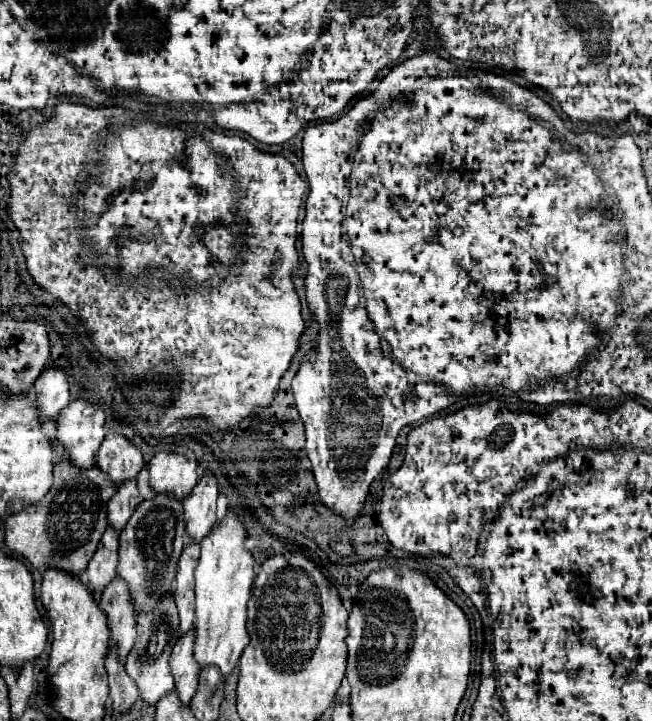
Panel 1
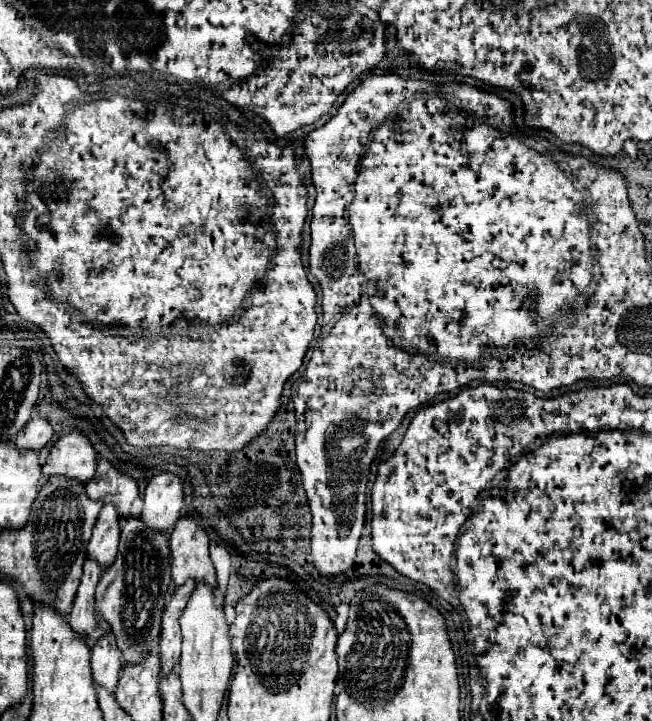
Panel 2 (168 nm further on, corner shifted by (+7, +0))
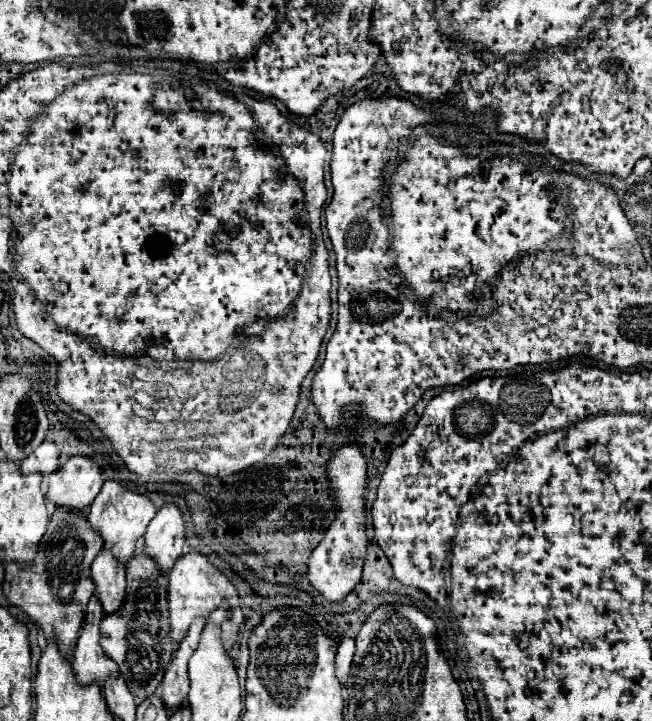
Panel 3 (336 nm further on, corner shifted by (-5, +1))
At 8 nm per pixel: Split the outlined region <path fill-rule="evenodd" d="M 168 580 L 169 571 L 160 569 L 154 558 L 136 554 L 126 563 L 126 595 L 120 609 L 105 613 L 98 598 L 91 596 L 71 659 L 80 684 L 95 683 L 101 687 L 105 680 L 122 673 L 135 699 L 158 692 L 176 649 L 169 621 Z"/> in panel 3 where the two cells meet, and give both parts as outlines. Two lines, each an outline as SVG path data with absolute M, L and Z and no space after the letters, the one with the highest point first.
M136 554L125 568L126 595L121 608L103 613L100 644L108 657L116 662L119 673L135 699L148 698L160 689L164 672L176 649L171 638L168 610L169 571L160 569L149 554Z
M91 596L71 659L78 682L83 685L95 683L101 687L105 680L119 674L118 665L105 654L100 644L103 638L100 627L103 613L103 606L98 598Z

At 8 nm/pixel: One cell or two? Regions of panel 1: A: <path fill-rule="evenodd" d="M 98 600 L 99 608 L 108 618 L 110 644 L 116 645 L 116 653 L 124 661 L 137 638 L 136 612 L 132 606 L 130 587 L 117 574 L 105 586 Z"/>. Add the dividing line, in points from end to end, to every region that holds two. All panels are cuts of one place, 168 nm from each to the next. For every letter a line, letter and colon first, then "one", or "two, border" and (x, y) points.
A: one

